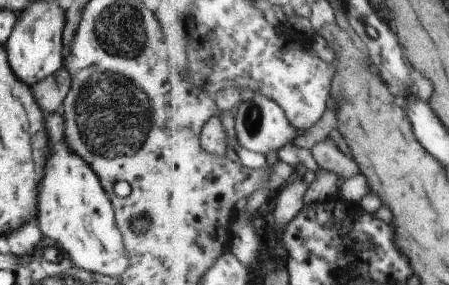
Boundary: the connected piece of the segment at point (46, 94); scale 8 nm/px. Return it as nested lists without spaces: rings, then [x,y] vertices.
[[[63,67],[30,86],[37,107],[49,114],[57,112],[57,107],[62,104],[69,88],[70,77]]]

